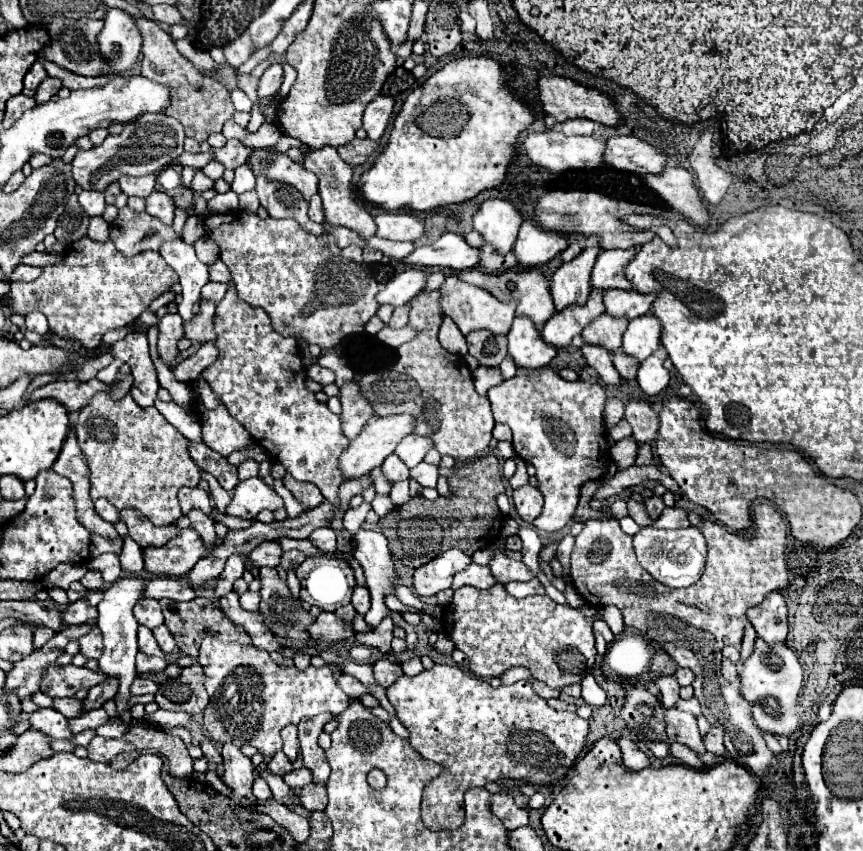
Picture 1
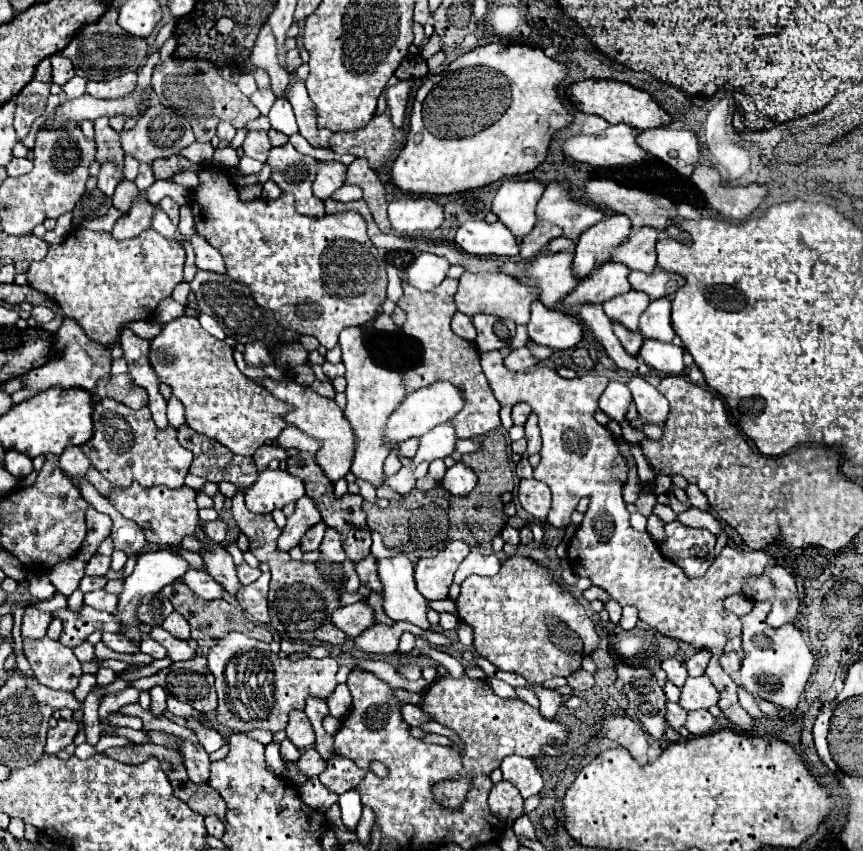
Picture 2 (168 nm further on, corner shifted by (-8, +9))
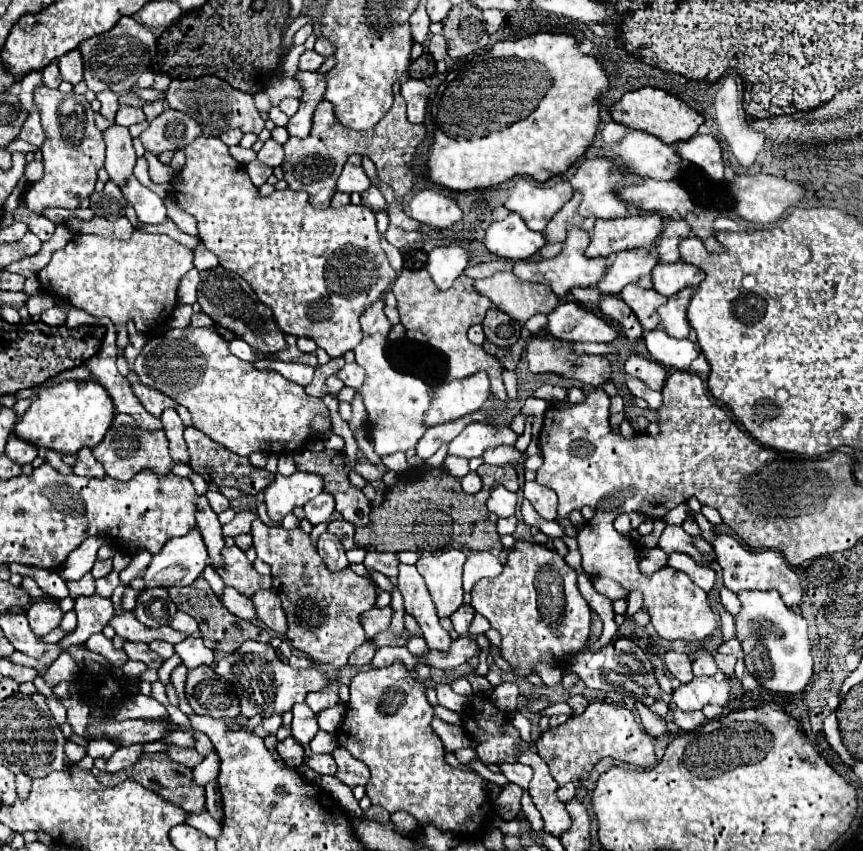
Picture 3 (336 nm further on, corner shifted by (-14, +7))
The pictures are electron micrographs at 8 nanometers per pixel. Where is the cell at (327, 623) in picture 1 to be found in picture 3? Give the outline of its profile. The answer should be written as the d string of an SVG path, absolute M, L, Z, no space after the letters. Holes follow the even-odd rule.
M390 605L384 607L384 609L374 607L374 609L366 611L366 613L362 615L362 627L364 627L364 631L366 631L366 637L370 639L370 637L374 637L376 633L388 629L388 627L390 627L390 621L392 621L392 615L394 615L394 611L392 611Z

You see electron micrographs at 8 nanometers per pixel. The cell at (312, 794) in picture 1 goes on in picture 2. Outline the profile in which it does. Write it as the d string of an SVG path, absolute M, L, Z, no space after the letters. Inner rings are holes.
M334 755L328 761L326 771L320 775L320 781L328 791L340 795L344 791L354 789L362 777L364 777L364 771L360 771L360 767L356 767L350 759Z

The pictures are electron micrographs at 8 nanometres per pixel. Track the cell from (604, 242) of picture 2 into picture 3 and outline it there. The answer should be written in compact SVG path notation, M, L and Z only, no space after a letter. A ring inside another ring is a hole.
M638 213L630 217L598 219L586 249L586 257L606 257L624 249L650 247L664 229L660 213Z

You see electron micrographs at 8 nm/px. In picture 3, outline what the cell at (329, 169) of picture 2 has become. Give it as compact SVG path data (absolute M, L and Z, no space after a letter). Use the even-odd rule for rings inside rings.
M352 155L338 179L338 191L342 193L364 193L372 181L362 169L362 155Z

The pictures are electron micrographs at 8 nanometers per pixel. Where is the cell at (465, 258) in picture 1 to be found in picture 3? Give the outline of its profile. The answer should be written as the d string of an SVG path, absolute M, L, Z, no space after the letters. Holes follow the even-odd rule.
M510 213L504 221L496 221L486 231L486 249L502 259L522 261L532 257L546 245L544 233L528 229L518 213Z

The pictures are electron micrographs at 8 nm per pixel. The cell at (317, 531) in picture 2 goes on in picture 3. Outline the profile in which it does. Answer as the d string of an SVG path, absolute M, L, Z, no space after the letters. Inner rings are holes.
M342 519L342 521L334 521L334 523L328 525L328 531L334 533L334 535L342 541L344 549L356 547L356 545L354 545L354 539L352 539L352 537L354 537L354 529L356 529L356 527L354 527L350 521L344 521L344 519Z

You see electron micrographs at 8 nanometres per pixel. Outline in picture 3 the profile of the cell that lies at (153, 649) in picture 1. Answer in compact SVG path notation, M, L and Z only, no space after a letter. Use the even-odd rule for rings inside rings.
M188 637L186 641L178 643L174 649L176 649L176 653L182 657L182 663L184 663L188 669L194 669L194 667L200 667L200 665L212 667L212 665L216 663L214 651L210 651L210 649L202 643L202 639Z

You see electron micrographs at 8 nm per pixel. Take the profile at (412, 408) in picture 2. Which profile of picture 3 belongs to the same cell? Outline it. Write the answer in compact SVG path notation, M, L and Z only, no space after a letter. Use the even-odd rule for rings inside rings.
M484 371L474 377L446 381L436 387L436 399L426 413L426 425L446 423L484 407L490 397L490 379Z

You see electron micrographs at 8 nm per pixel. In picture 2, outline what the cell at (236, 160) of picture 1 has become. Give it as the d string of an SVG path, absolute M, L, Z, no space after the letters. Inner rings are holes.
M248 131L244 143L242 143L242 151L244 155L258 159L258 161L266 161L268 151L270 151L270 141L266 131Z

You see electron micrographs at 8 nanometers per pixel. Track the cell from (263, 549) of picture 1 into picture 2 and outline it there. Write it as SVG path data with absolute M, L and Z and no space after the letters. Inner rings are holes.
M302 497L296 501L296 511L288 517L286 527L282 529L280 537L278 537L278 551L290 551L292 547L296 547L300 543L300 539L304 537L304 533L320 523L322 517L316 509L316 505L312 503L312 499Z

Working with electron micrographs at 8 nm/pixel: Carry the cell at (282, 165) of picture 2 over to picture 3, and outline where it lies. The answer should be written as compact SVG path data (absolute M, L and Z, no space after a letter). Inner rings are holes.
M394 95L394 105L384 115L384 119L366 131L354 131L340 125L332 103L322 101L314 111L314 125L308 137L304 139L290 137L284 143L286 151L286 159L282 163L284 179L288 181L290 189L306 191L310 195L310 203L316 209L324 209L330 207L330 199L336 193L336 181L348 157L354 153L362 153L374 161L380 179L394 189L396 197L404 197L414 185L416 149L426 139L426 133L428 131L424 125L414 125L406 119L406 103L400 95Z

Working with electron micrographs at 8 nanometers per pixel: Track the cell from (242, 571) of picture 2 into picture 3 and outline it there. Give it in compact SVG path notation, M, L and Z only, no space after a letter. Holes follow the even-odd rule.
M224 547L222 549L222 559L224 567L216 571L224 585L236 589L240 595L252 597L260 589L272 589L272 577L270 575L260 575L248 561L246 553L238 547Z

